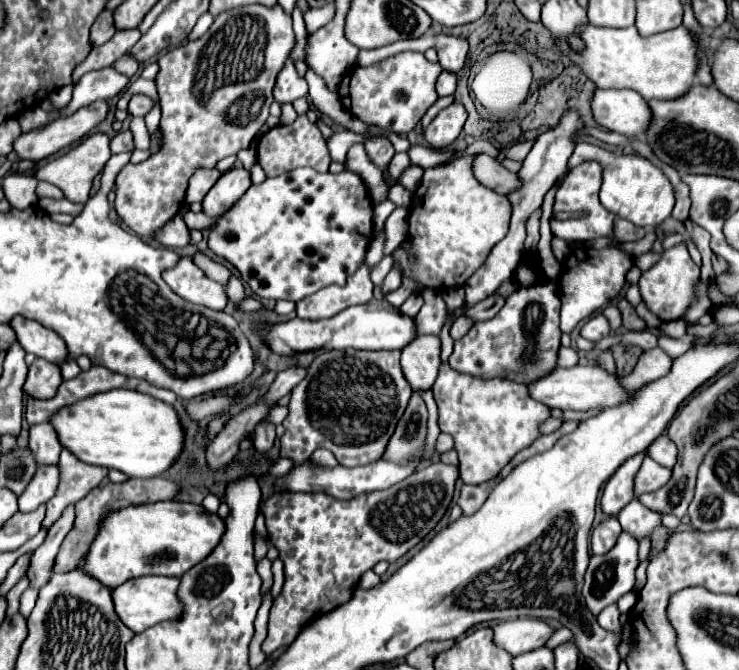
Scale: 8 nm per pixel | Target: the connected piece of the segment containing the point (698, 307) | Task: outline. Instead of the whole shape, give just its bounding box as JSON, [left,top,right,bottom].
[686,281,712,323]

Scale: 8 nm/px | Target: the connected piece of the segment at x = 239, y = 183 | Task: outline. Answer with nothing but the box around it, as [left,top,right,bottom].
[202,167,252,217]

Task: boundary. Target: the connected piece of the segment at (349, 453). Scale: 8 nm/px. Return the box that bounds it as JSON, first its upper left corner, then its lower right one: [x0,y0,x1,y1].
[280,351,412,467]

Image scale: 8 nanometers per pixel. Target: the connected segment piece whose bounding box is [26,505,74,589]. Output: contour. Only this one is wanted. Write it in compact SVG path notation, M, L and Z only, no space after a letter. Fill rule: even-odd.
M70 505L64 511L64 515L48 529L44 543L32 553L32 559L30 559L30 565L28 565L28 571L26 571L26 575L30 579L30 587L40 589L52 577L54 557L60 549L60 543L64 541L64 537L72 529L72 523L74 523L74 505Z

